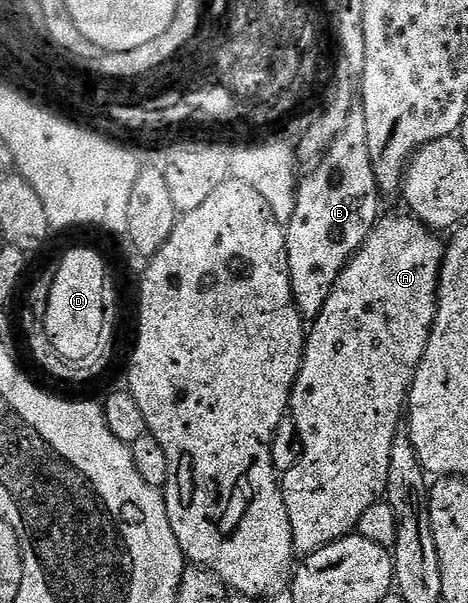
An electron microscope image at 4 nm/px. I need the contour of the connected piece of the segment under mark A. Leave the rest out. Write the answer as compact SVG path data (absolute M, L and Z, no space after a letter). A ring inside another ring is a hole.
M405 215L406 217L386 217L383 216L379 220L378 224L374 226L374 230L368 235L368 239L365 243L358 248L357 251L350 256L350 262L348 262L341 273L339 273L337 279L334 281L334 285L330 288L330 294L328 299L324 303L324 307L319 311L317 317L313 318L312 324L314 326L309 326L307 335L306 335L306 349L302 352L302 366L298 372L298 378L294 383L294 390L290 396L290 408L288 410L289 416L293 418L295 423L295 431L298 433L298 438L301 441L301 453L299 455L299 461L291 467L290 470L284 473L284 476L280 481L280 492L282 498L284 499L284 507L288 509L288 523L292 527L292 539L294 540L294 551L298 555L309 555L315 553L317 549L322 549L328 543L333 541L338 541L341 537L351 536L357 530L358 520L360 515L364 515L364 511L368 511L368 507L372 507L372 503L376 503L386 492L386 484L388 483L388 459L392 453L392 439L398 428L400 428L400 421L398 419L403 418L404 410L408 405L408 394L410 391L410 385L414 382L414 373L418 370L418 364L420 359L424 355L426 350L426 343L430 338L430 328L434 324L434 311L437 305L437 294L438 294L438 268L441 265L442 254L444 252L444 241L441 241L439 234L437 232L431 231L418 220L417 217L413 215Z

